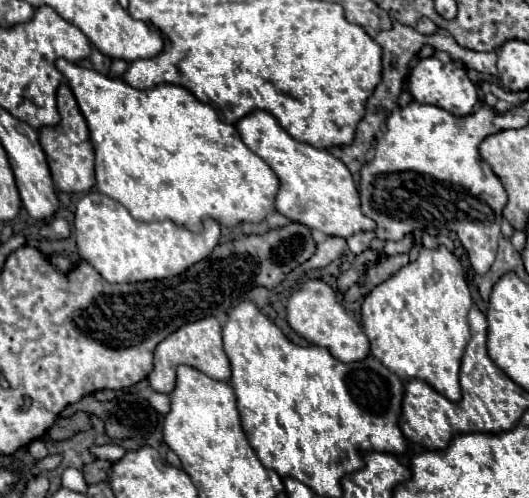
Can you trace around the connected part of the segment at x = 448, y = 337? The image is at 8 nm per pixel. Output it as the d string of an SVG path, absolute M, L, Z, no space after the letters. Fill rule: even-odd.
M439 245L437 249L421 247L415 261L401 267L397 273L393 273L389 279L379 283L365 295L361 305L361 325L371 341L371 355L383 361L383 365L387 365L387 369L391 369L399 379L423 379L449 401L459 401L459 363L469 341L467 313L471 305L471 293L459 259L451 251L447 251L445 245Z

